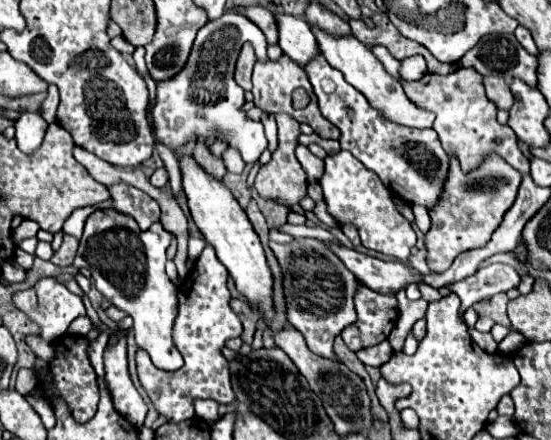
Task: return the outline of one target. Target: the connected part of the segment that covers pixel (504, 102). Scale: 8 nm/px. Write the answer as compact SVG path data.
M487 76L483 84L485 84L485 90L487 90L487 96L497 104L497 108L509 112L511 104L515 102L509 84L499 76Z

